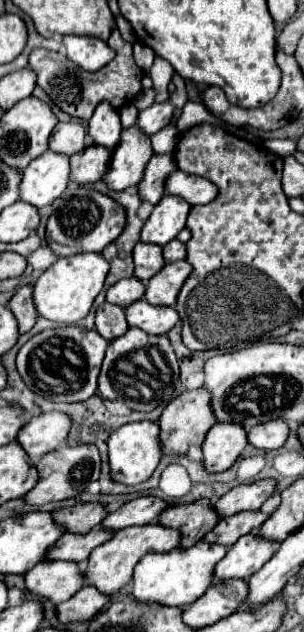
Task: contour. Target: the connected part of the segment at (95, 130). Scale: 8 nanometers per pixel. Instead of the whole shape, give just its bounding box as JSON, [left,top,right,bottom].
[87,103,121,149]

